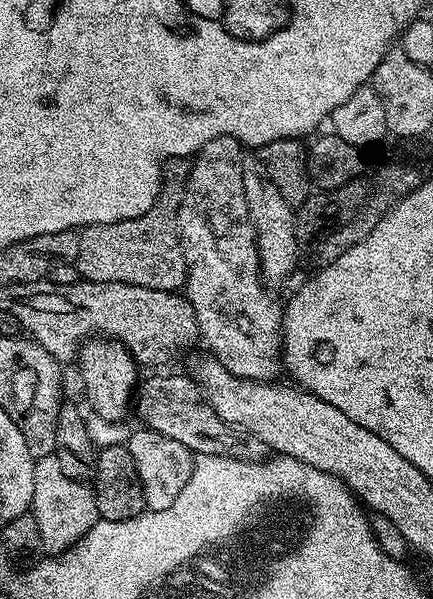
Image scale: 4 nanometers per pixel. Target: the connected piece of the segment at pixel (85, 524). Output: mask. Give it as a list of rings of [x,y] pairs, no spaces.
[[[54,454],[35,461],[33,474],[33,502],[29,509],[37,518],[37,530],[41,530],[42,551],[58,554],[69,550],[99,519],[95,493],[90,483],[74,480],[61,470]]]

